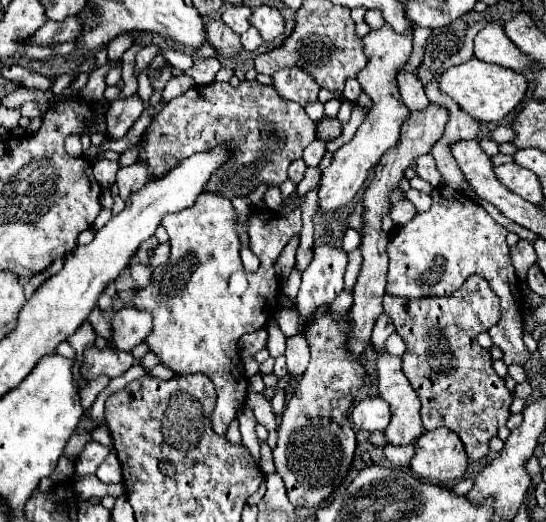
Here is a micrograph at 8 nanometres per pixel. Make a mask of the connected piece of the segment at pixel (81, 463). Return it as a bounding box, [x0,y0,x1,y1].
[74,442,108,478]

